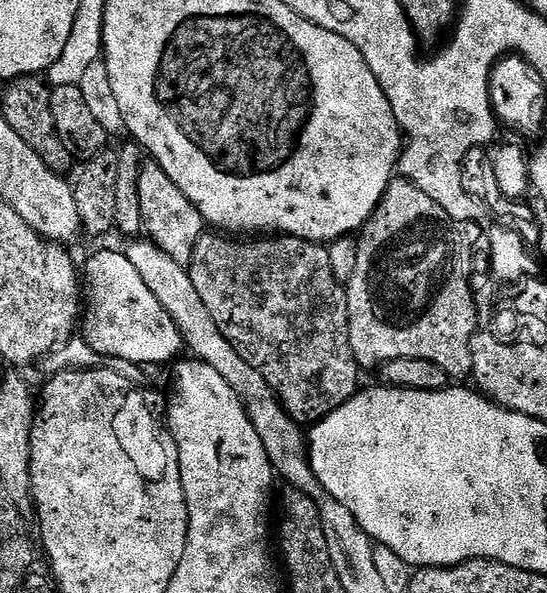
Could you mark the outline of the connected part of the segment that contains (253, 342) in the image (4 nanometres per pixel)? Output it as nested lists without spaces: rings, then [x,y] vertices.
[[[203,234],[199,238],[198,244],[192,249],[192,259],[189,263],[191,262],[190,280],[194,283],[195,294],[198,295],[195,297],[207,309],[210,318],[218,324],[219,330],[242,353],[242,356],[264,376],[284,411],[298,424],[306,426],[311,422],[323,420],[330,412],[335,412],[337,408],[347,404],[360,390],[360,384],[358,384],[360,369],[354,360],[354,351],[350,345],[350,315],[346,305],[346,289],[341,283],[338,285],[338,280],[334,277],[334,264],[330,261],[329,250],[326,249],[329,247],[322,242],[301,240],[295,236],[279,235],[277,238],[250,238],[247,239],[250,241],[245,244],[242,241],[245,239],[242,238],[227,238],[222,234],[214,235],[218,236]]]

